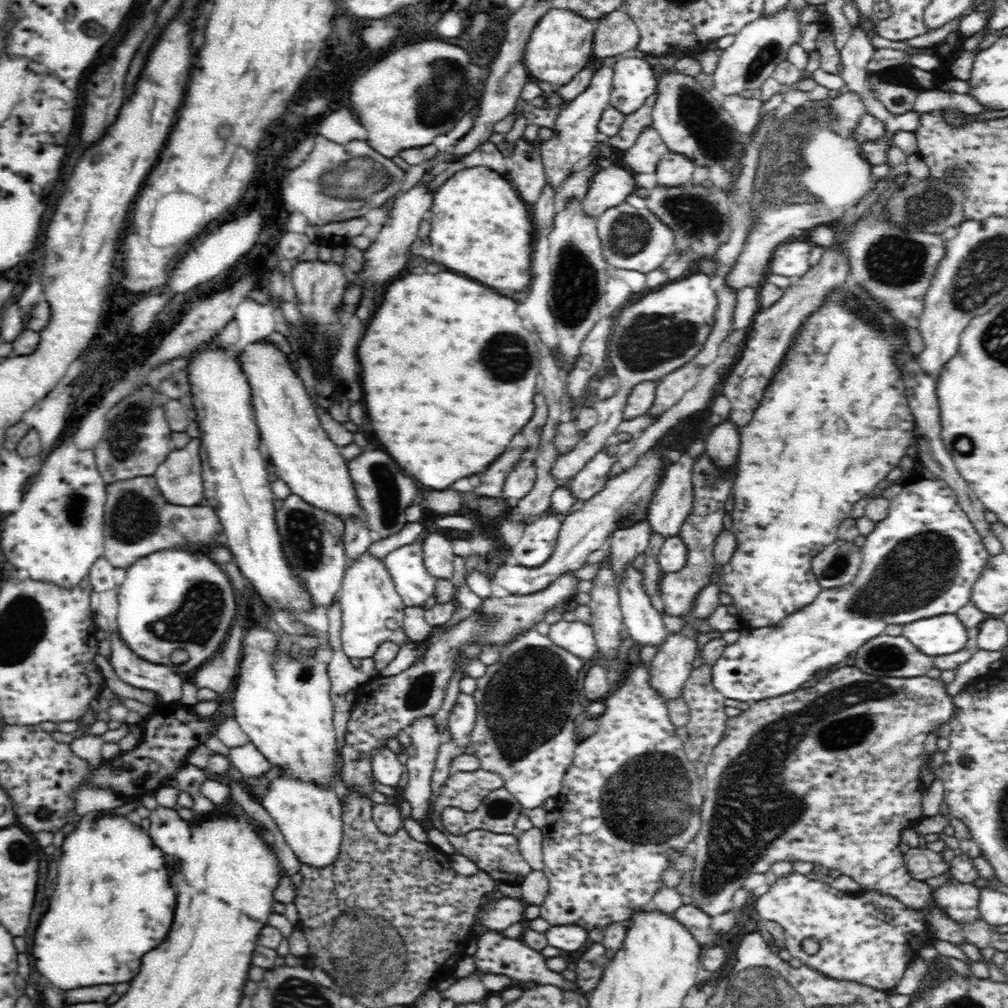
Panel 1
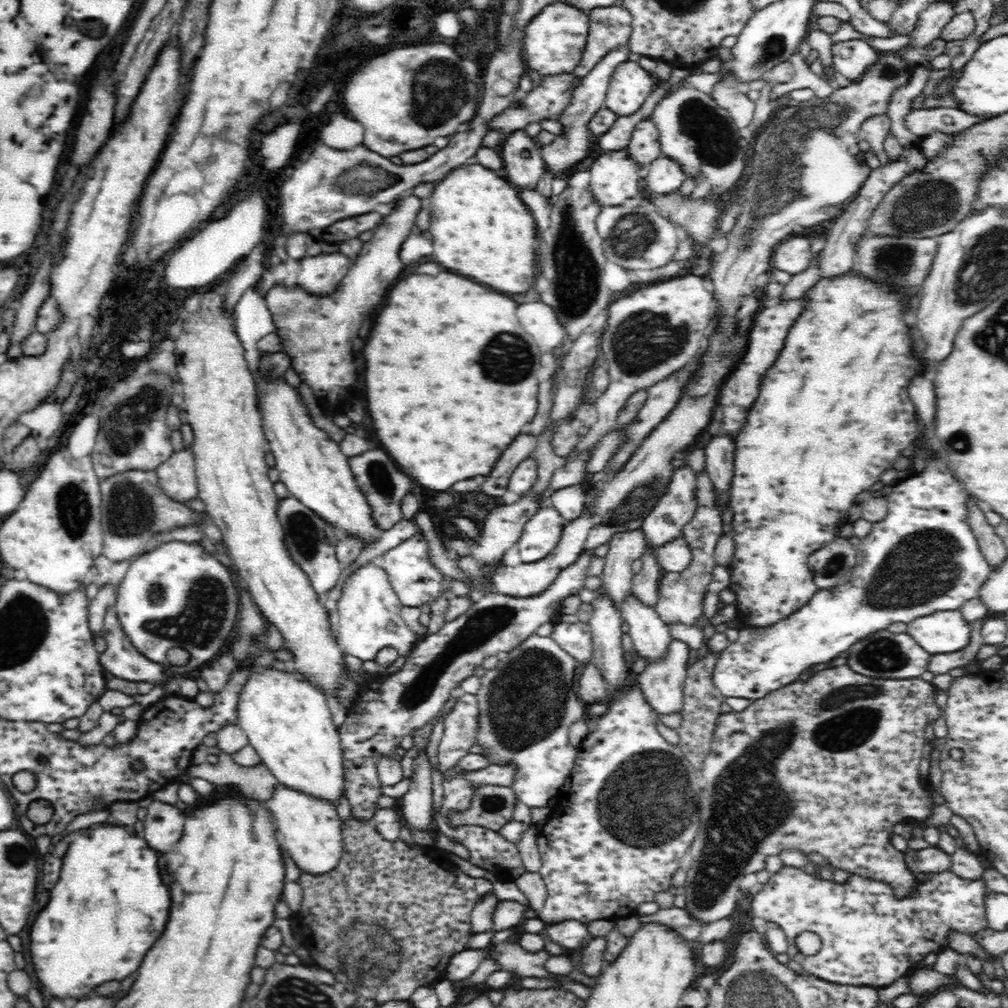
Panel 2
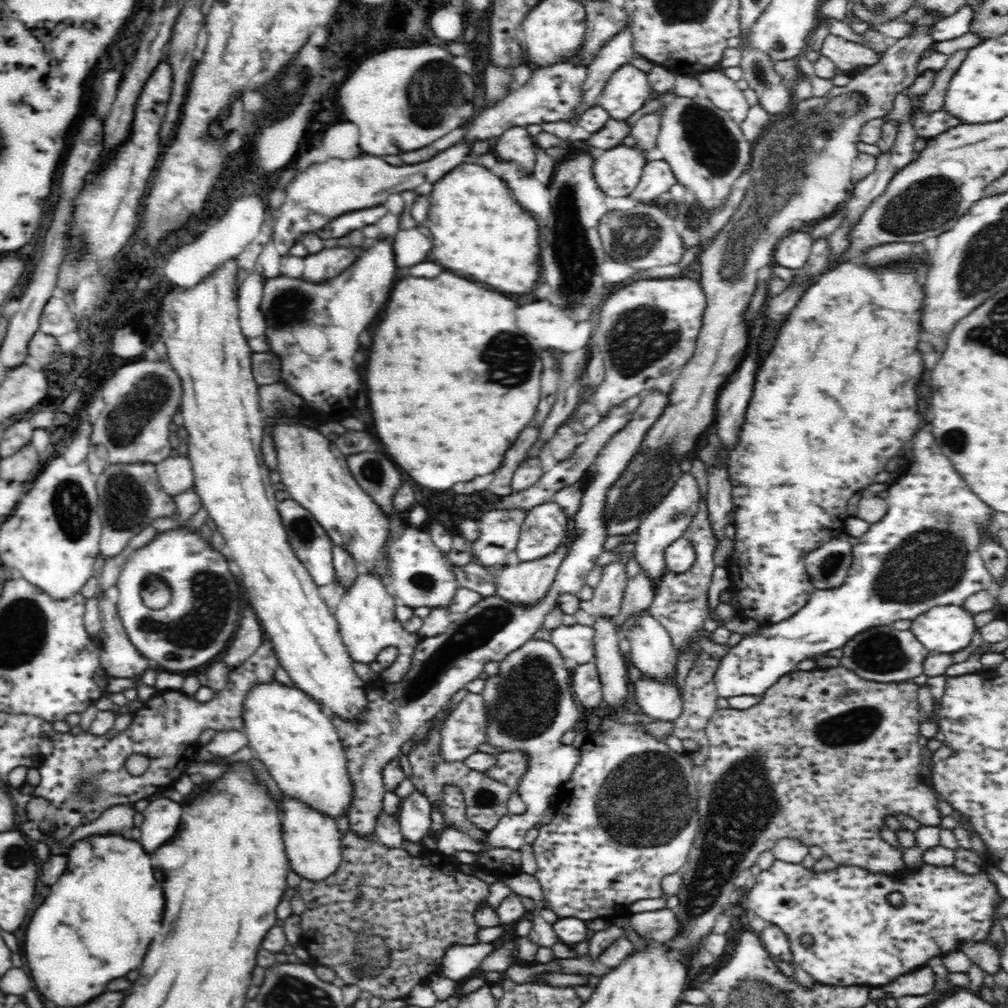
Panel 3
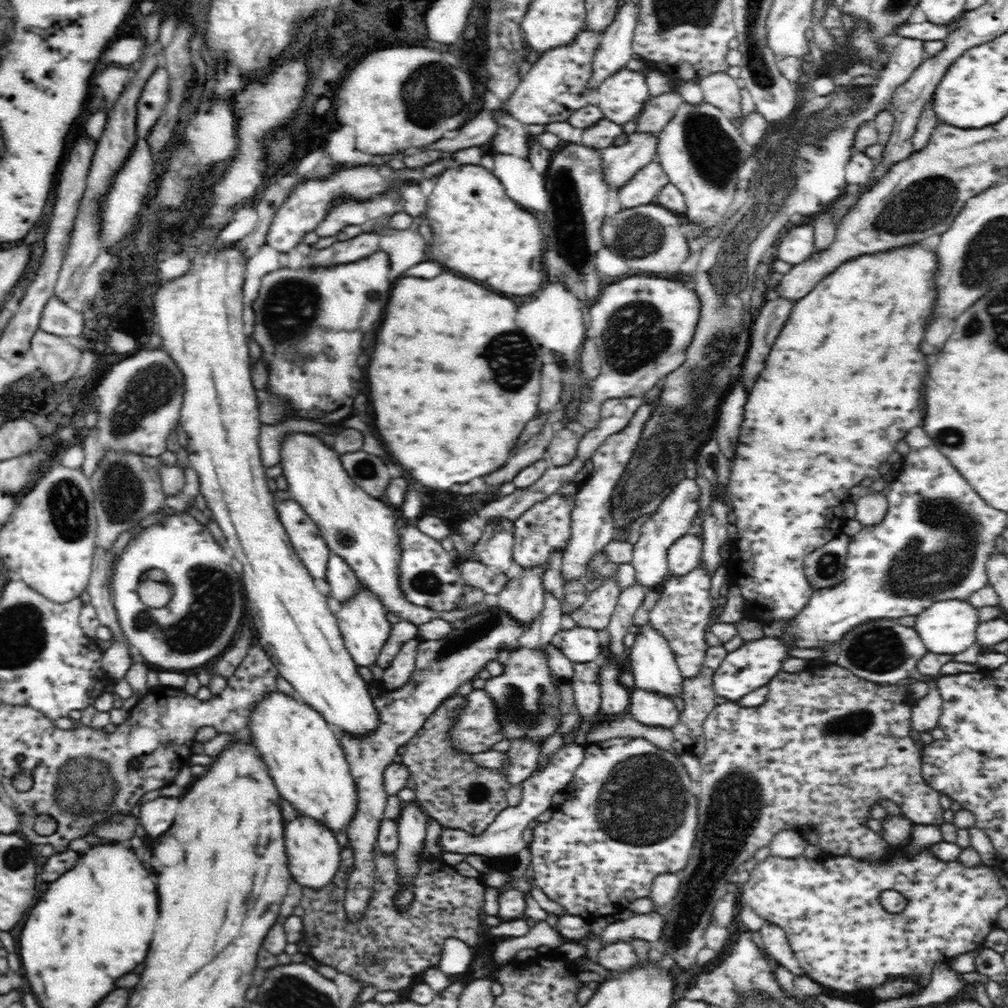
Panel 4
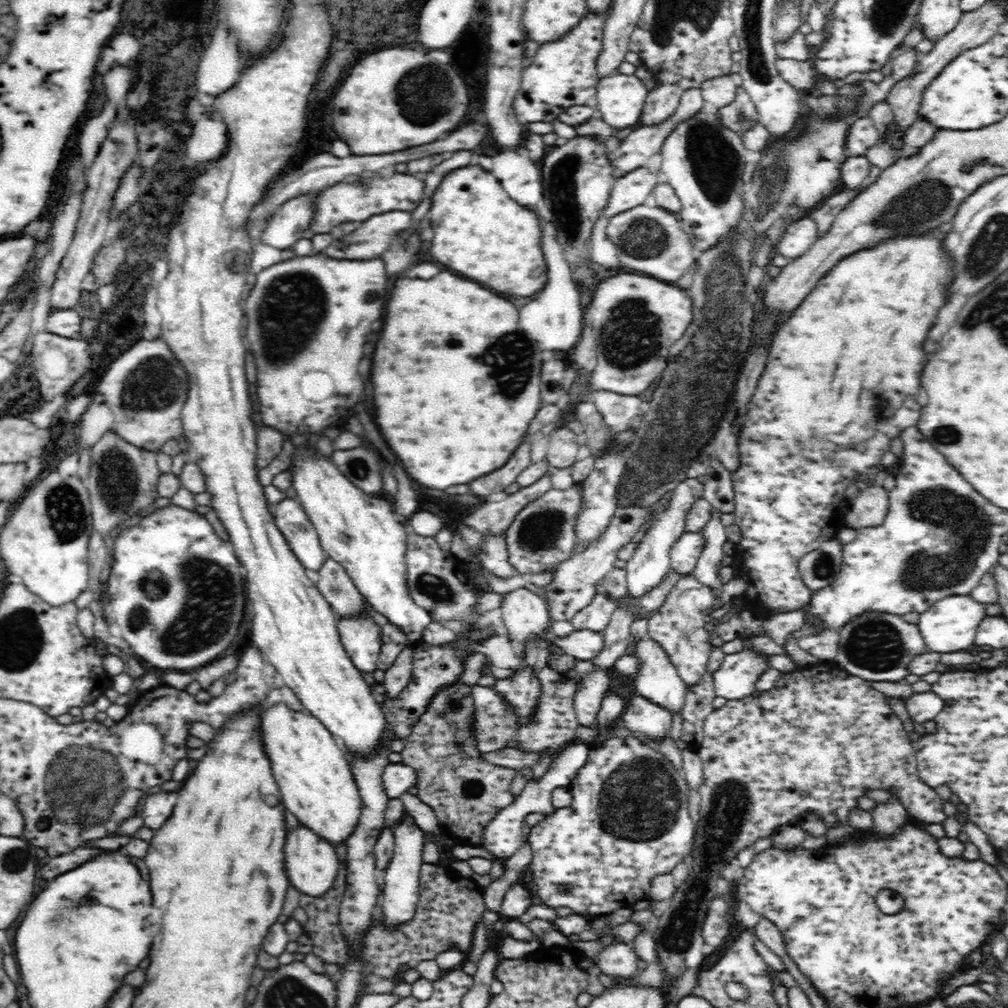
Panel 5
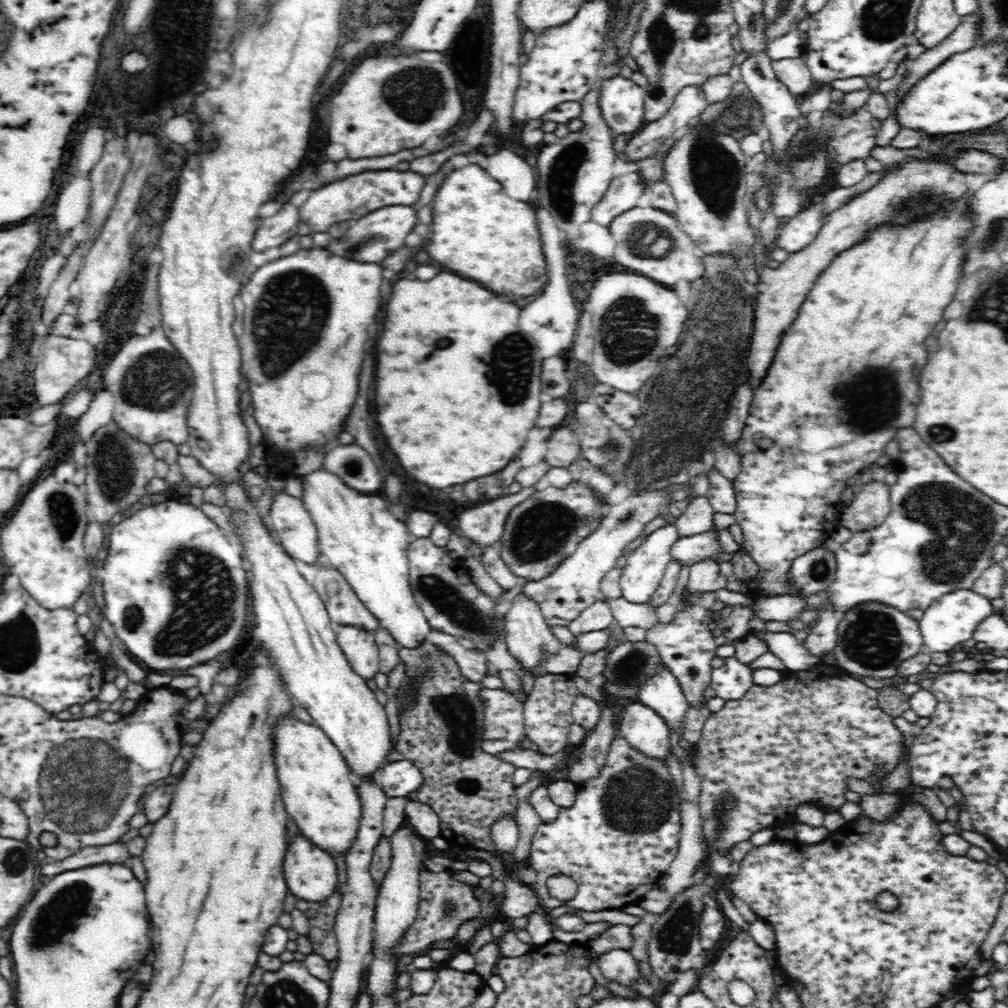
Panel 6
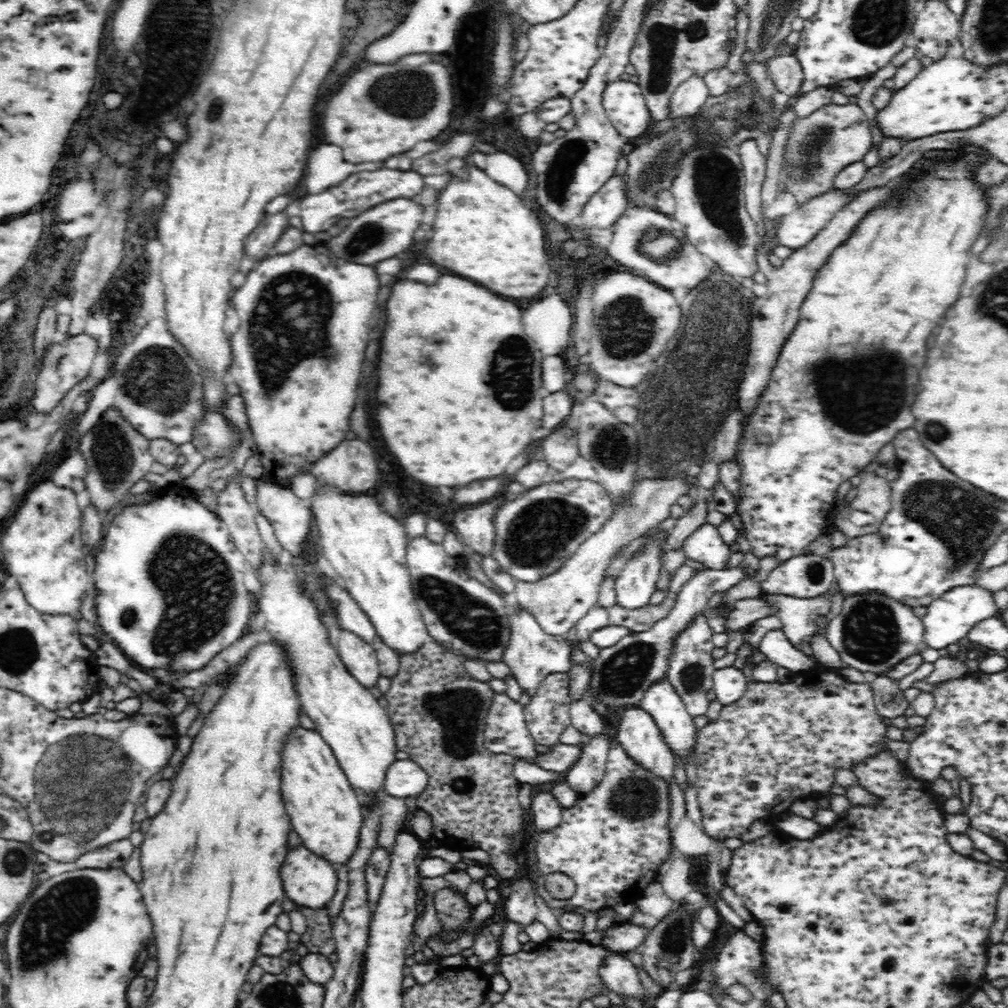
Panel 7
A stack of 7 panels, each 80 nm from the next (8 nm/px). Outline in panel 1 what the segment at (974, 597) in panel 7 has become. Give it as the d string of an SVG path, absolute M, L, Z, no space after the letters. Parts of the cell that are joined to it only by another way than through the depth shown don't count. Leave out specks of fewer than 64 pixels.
M938 614L903 625L902 635L930 657L954 654L966 646L966 627L957 614Z

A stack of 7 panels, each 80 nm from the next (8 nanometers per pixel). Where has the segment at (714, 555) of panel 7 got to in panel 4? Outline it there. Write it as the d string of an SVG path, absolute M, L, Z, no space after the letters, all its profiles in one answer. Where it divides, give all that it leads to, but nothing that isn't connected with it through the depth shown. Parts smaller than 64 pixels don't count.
M688 532L681 536L668 550L670 574L681 577L700 565L703 540L697 534Z

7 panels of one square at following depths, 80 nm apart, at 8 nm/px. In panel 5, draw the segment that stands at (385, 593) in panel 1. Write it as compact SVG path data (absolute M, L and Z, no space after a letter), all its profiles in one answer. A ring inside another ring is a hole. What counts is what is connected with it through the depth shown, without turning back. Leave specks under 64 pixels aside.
M366 614L337 620L337 629L346 653L358 671L374 673L381 651L381 622L376 623ZM406 646L398 655L394 664L385 671L386 700L395 700L398 694L406 688L413 672L413 649L415 646Z

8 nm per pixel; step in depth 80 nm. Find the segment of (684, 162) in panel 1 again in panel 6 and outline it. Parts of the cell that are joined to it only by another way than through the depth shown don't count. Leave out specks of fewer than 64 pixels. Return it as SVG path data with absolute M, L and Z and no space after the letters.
M636 171L614 177L596 208L592 210L591 220L609 228L619 214L636 210L636 200L642 196L644 189L644 183Z

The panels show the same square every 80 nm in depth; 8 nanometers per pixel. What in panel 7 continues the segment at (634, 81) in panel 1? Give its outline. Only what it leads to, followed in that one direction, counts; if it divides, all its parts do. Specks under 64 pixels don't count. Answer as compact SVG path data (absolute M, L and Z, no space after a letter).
M610 82L603 90L603 108L612 126L631 146L644 139L654 126L642 89L634 82Z

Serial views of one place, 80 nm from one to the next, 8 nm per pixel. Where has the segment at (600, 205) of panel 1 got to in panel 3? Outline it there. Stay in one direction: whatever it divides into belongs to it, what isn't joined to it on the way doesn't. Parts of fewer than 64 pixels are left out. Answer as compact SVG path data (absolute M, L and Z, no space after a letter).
M630 141L595 153L593 173L598 186L607 196L627 196L636 188L644 165L646 153L637 143Z

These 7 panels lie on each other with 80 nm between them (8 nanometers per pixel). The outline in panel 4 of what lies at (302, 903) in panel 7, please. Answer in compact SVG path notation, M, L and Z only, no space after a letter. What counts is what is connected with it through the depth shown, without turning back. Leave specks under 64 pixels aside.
M300 813L294 820L285 822L284 825L285 853L291 879L302 887L308 887L309 890L322 890L322 887L331 884L341 862L340 846L333 831L320 820Z

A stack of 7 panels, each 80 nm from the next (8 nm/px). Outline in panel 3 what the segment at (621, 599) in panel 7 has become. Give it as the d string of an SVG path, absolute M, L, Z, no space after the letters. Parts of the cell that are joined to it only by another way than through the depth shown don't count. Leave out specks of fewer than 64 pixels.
M684 474L682 478L675 482L667 496L662 498L658 506L642 519L637 528L637 540L633 544L633 558L640 567L640 571L644 571L644 575L652 582L660 581L660 578L666 574L666 562L664 552L670 544L682 537L686 529L690 526L690 522L694 515L698 512L700 497L700 489L697 486L697 480L691 474Z

